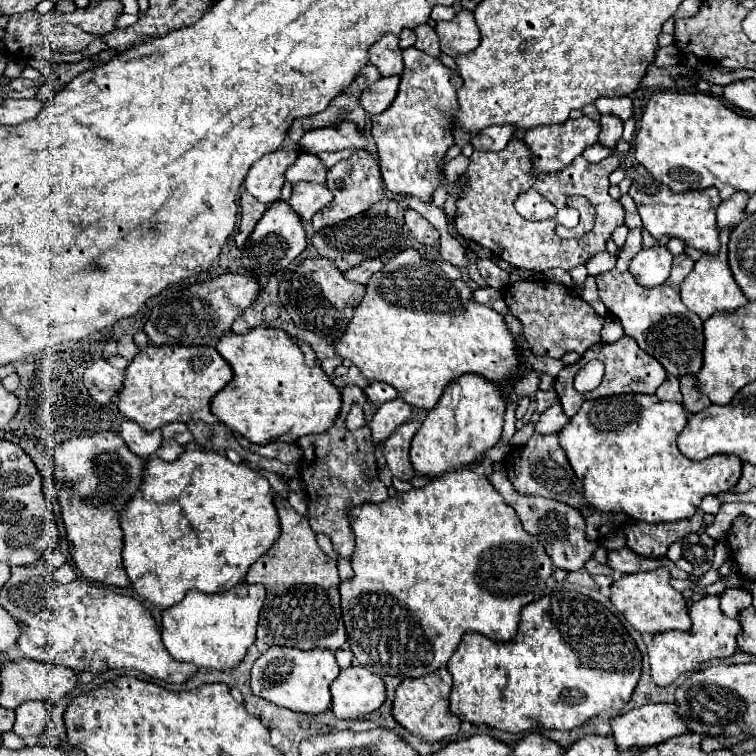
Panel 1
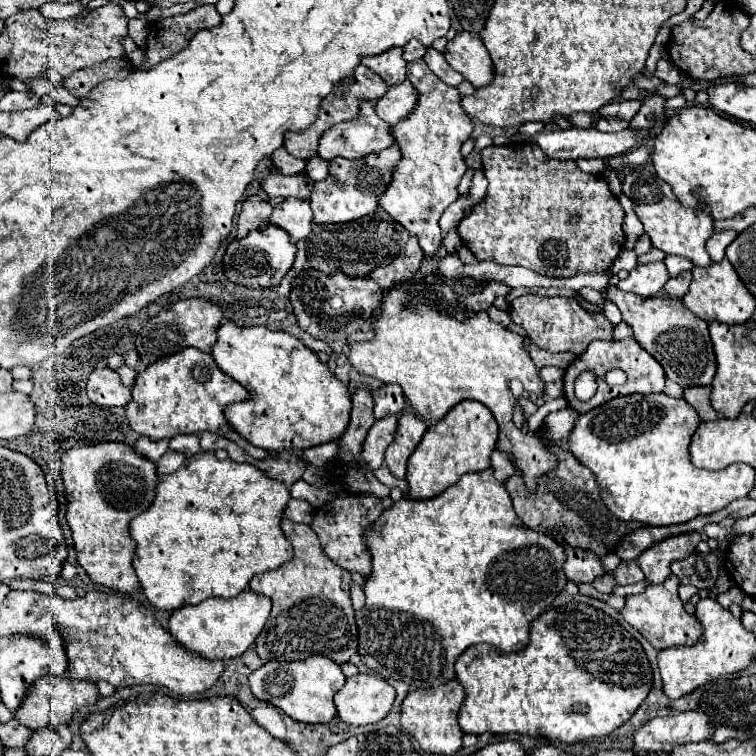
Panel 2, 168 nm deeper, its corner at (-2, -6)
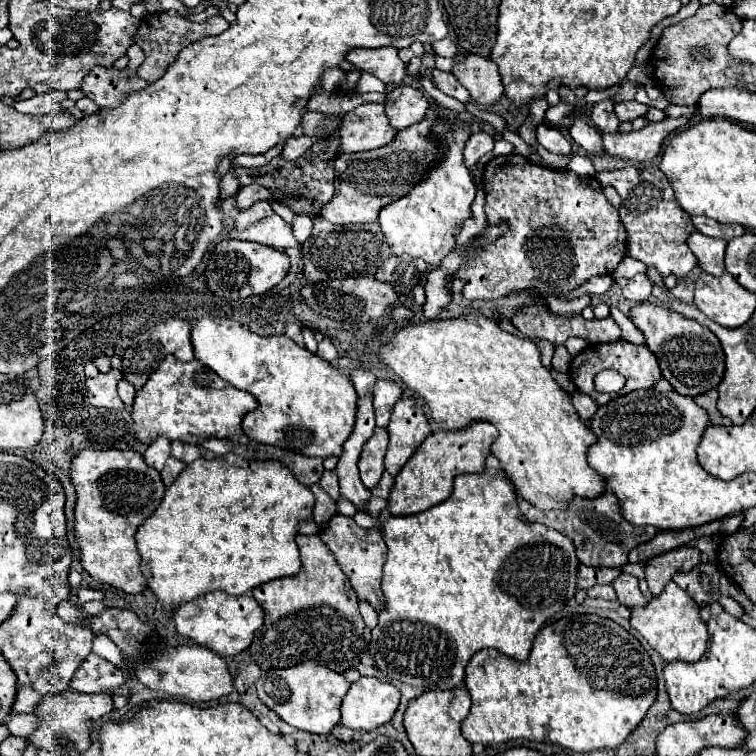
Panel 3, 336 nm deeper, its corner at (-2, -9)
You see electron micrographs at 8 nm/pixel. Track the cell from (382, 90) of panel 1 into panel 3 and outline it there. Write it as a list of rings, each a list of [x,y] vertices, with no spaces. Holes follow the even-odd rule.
[[[402,84],[396,86],[386,96],[386,116],[390,126],[396,130],[422,122],[426,112],[428,112],[428,100],[420,88]]]

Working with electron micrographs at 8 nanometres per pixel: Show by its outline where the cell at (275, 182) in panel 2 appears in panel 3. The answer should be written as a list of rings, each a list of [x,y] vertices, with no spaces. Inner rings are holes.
[[[248,184],[238,192],[238,208],[248,208],[258,200],[272,200],[274,194],[260,184]]]

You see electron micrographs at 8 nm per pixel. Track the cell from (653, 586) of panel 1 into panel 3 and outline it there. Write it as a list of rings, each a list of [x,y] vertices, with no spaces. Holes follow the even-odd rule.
[[[670,582],[660,596],[654,596],[648,600],[646,606],[632,608],[630,624],[634,630],[638,630],[646,642],[664,658],[664,660],[686,660],[696,662],[704,656],[706,644],[708,644],[708,632],[706,624],[698,616],[700,606],[674,582]]]

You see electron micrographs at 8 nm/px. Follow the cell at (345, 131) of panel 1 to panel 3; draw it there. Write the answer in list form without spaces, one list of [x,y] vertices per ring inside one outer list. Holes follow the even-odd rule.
[[[365,103],[344,114],[338,134],[340,152],[366,152],[386,146],[396,136],[388,124],[384,104]]]

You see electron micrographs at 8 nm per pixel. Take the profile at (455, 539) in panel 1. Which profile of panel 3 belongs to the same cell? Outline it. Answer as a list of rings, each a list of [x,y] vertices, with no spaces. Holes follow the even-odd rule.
[[[486,468],[482,474],[460,474],[454,478],[454,492],[452,496],[432,506],[430,510],[412,514],[412,516],[388,516],[382,522],[382,534],[384,542],[388,546],[388,558],[384,564],[384,578],[382,578],[382,594],[386,598],[384,608],[378,612],[378,624],[372,628],[372,640],[368,646],[368,652],[374,658],[374,666],[392,682],[398,680],[408,686],[420,686],[426,690],[450,690],[462,684],[464,680],[464,668],[472,654],[476,654],[482,648],[496,648],[504,656],[510,656],[514,660],[526,660],[532,648],[532,640],[536,632],[556,614],[564,608],[564,604],[574,598],[576,592],[576,568],[578,558],[574,554],[574,544],[560,532],[546,528],[544,524],[532,524],[520,518],[520,510],[516,504],[516,492],[514,486],[506,480],[502,470]]]

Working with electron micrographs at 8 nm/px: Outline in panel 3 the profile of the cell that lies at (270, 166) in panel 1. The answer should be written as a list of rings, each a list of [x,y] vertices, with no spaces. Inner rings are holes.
[[[302,136],[302,138],[288,138],[286,144],[284,144],[284,150],[282,150],[282,158],[286,160],[296,160],[300,158],[308,148],[312,146],[310,138]]]

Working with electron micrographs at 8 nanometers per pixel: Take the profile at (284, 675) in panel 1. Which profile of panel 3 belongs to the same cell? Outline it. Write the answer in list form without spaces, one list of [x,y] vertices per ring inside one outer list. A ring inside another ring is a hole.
[[[304,662],[282,670],[270,670],[256,682],[258,698],[270,710],[274,710],[290,726],[316,734],[326,734],[340,722],[340,702],[348,688],[350,684],[342,674],[316,662]]]

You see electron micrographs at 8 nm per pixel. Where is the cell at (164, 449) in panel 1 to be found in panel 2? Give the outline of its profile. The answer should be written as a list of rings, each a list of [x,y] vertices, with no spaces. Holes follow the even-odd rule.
[[[168,449],[166,455],[162,455],[162,459],[156,463],[156,465],[158,465],[158,473],[160,473],[160,475],[170,475],[170,473],[174,473],[176,469],[182,467],[184,459],[186,459],[186,457],[184,457],[182,453],[176,453],[176,451]]]

